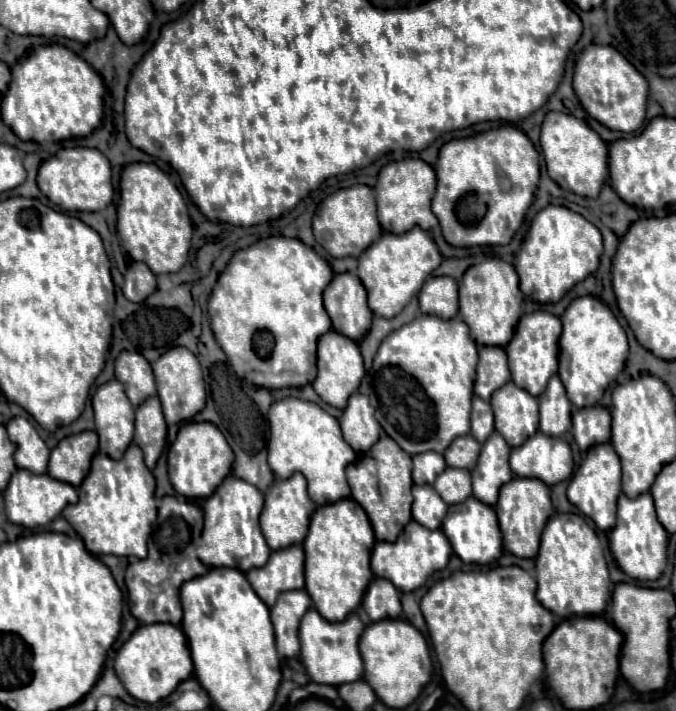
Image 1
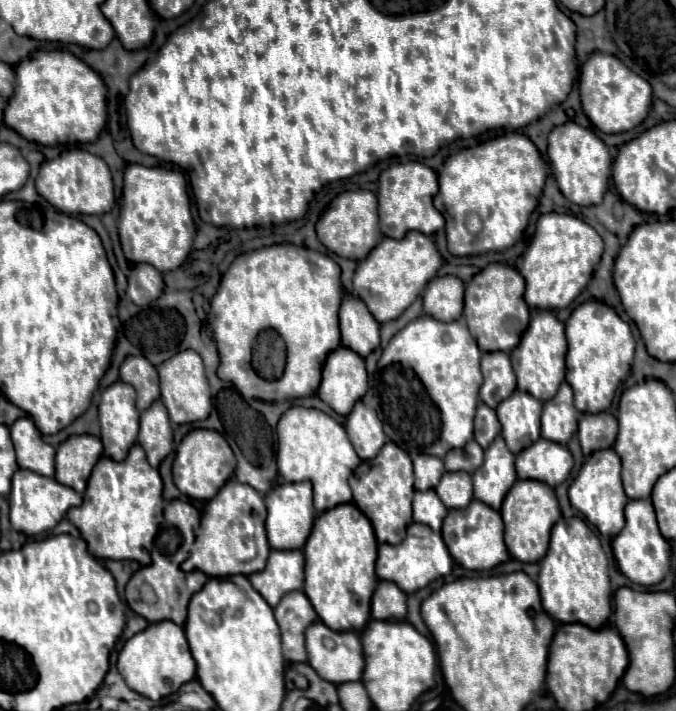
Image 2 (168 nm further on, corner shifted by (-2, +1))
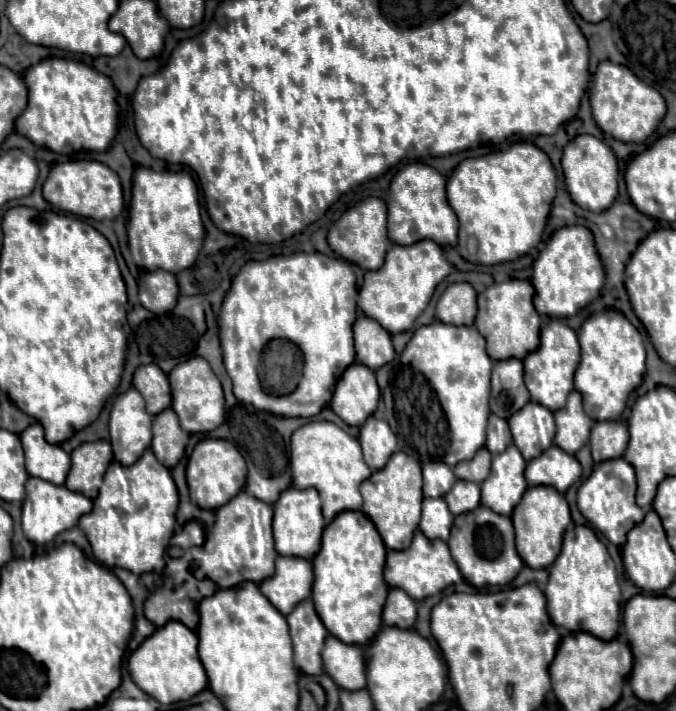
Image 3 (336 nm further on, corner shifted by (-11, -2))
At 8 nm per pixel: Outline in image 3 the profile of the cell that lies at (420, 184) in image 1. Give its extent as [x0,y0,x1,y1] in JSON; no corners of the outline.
[389,163,457,245]

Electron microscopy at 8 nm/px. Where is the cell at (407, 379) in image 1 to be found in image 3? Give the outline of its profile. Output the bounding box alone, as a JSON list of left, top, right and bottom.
[395,321,493,467]

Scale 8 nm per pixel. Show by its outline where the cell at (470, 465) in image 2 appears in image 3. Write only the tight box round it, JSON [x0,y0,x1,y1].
[453,447,491,483]

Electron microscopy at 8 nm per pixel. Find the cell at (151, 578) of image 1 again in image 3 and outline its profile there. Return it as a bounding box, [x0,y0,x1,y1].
[145,569,217,627]

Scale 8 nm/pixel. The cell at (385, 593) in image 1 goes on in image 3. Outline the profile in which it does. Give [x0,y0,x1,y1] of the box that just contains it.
[383,589,417,629]

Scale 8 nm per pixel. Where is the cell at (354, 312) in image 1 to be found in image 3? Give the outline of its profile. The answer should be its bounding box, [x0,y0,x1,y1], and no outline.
[353,315,395,371]

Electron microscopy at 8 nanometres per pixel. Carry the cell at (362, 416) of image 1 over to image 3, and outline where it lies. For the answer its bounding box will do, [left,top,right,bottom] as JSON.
[359,417,397,471]

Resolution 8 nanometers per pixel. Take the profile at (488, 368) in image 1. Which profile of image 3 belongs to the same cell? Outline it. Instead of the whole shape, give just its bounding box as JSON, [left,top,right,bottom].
[491,359,529,419]

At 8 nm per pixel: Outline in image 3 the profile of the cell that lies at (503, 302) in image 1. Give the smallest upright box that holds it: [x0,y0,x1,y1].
[475,279,541,361]

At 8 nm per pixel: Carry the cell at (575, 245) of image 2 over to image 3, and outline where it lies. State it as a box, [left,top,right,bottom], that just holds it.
[531,225,605,319]

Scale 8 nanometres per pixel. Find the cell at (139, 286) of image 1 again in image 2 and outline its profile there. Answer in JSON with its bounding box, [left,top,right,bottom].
[126,264,164,306]

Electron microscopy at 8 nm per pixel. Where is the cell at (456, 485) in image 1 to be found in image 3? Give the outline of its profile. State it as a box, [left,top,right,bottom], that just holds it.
[443,481,479,515]

